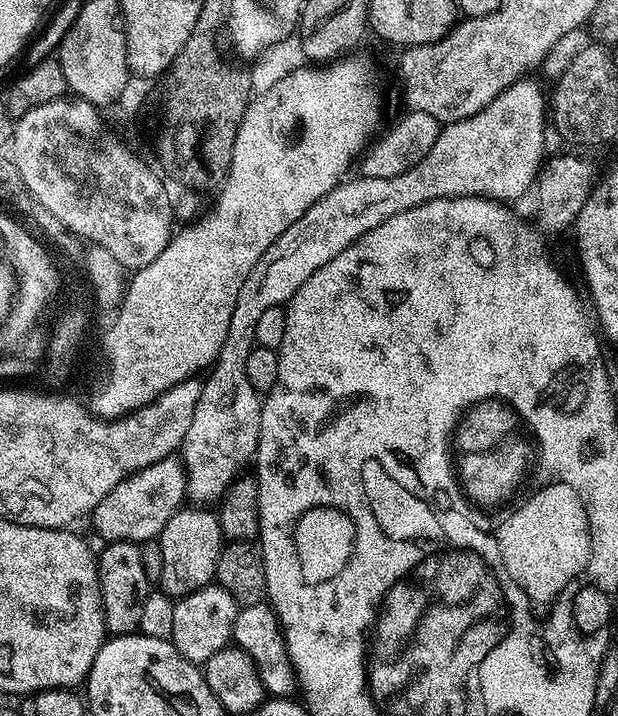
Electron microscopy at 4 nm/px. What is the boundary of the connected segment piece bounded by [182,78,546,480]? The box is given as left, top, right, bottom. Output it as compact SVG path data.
M521 78L515 80L510 87L502 94L498 94L494 98L494 102L490 102L490 106L486 106L482 110L478 110L478 114L474 114L469 120L459 120L453 124L446 124L441 127L437 141L431 147L430 152L413 169L408 170L404 174L395 175L392 178L366 177L357 175L357 180L353 178L345 179L334 190L330 190L330 194L326 194L318 202L314 202L314 206L310 206L310 210L306 210L306 214L302 214L302 218L298 218L298 222L294 222L294 226L290 226L290 230L286 230L286 234L282 234L270 246L270 250L266 250L266 254L262 254L262 258L258 262L258 266L254 266L254 270L250 270L250 274L246 278L246 282L242 282L242 290L238 290L238 302L234 302L234 314L230 314L230 330L226 330L226 342L222 342L220 353L215 364L212 365L207 373L208 380L203 381L204 389L202 390L202 398L198 400L198 410L194 412L194 422L190 422L190 430L186 434L182 445L182 463L188 480L196 480L196 474L204 474L204 480L212 480L212 470L226 466L228 474L216 478L216 480L235 480L237 476L245 471L244 468L249 467L250 461L256 454L256 443L260 440L260 405L262 403L261 393L254 390L254 386L250 386L250 378L246 378L246 358L250 358L252 349L257 347L256 335L254 330L258 326L258 322L262 313L271 308L284 308L288 301L292 299L292 295L298 290L298 286L302 286L302 282L306 282L306 278L310 278L310 274L314 274L314 270L322 270L322 266L326 266L326 262L330 262L330 258L338 258L338 254L342 254L342 250L346 250L346 246L350 246L358 238L362 238L362 234L366 234L370 230L374 230L374 226L378 226L382 222L386 222L386 218L390 218L394 214L402 214L402 210L410 210L419 204L425 204L431 200L447 200L450 196L486 196L489 200L499 200L501 202L513 202L512 200L520 200L524 195L529 195L530 189L535 185L542 165L545 163L546 155L544 156L544 124L546 128L546 92L543 92L538 85L532 81L532 78Z

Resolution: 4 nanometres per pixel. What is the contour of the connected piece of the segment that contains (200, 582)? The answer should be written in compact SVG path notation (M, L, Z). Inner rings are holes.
M189 506L181 507L179 512L170 518L170 522L166 522L166 526L161 530L158 537L163 557L163 567L161 580L158 583L159 587L167 596L179 598L190 594L194 590L206 587L207 584L213 583L216 578L216 560L220 556L222 541L224 535L220 529L220 518L215 511L209 510L204 506Z

